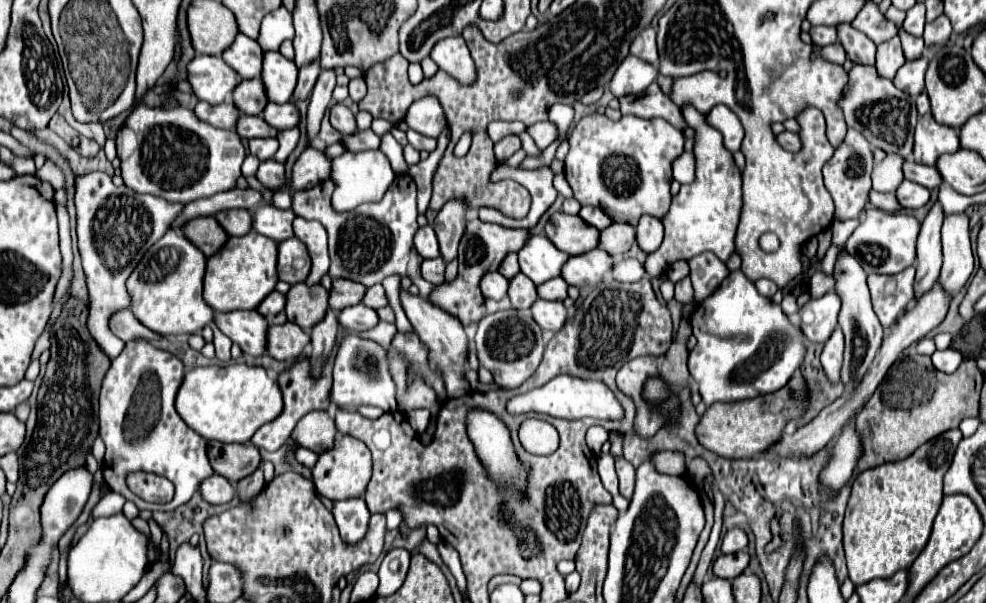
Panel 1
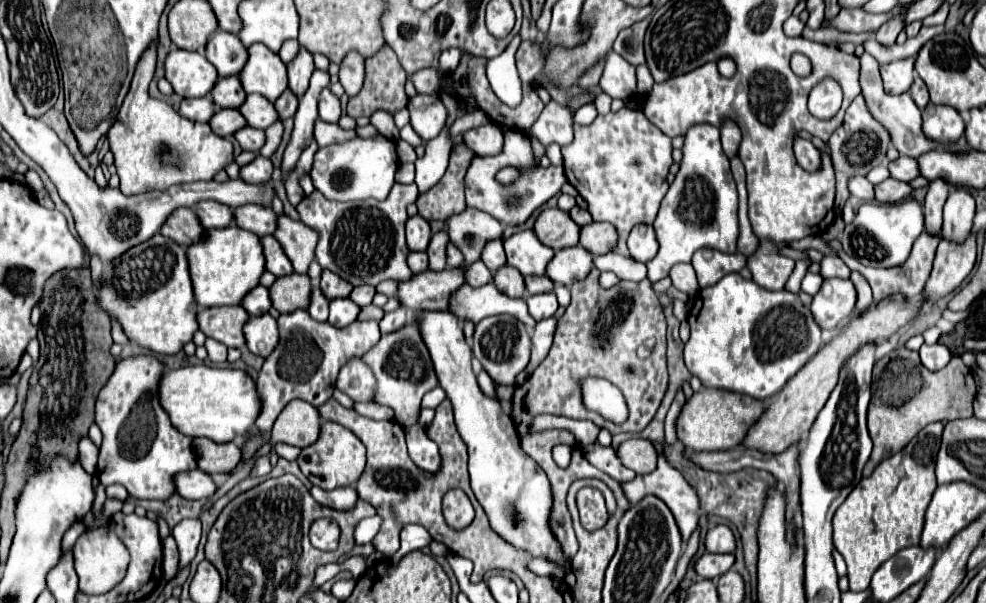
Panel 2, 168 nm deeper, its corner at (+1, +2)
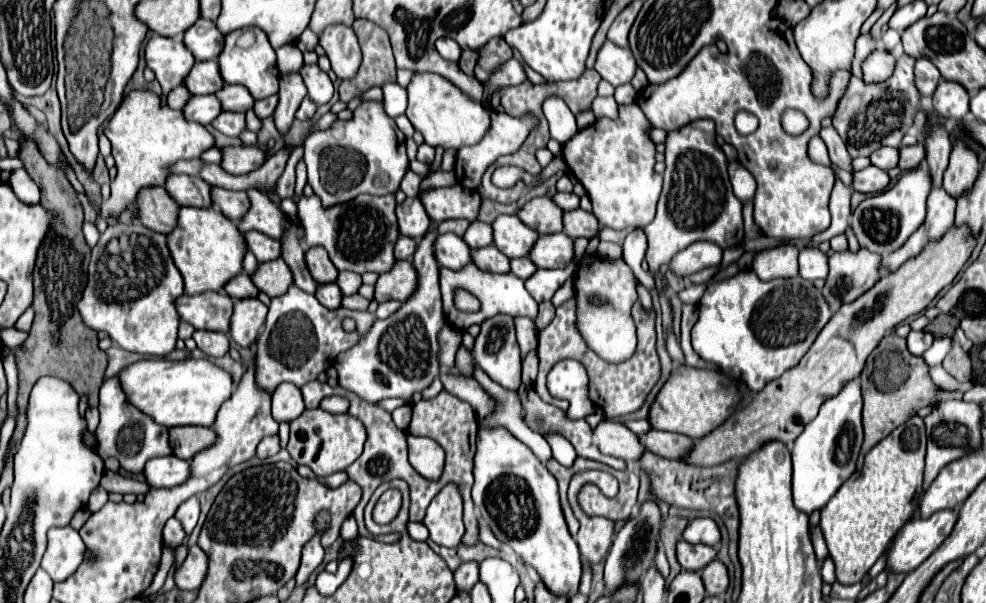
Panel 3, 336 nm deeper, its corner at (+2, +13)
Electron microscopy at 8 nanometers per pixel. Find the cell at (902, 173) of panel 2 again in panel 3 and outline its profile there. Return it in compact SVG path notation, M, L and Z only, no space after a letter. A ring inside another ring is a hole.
M880 148L870 156L870 162L882 170L892 170L898 166L898 158L900 158L900 150L898 148Z

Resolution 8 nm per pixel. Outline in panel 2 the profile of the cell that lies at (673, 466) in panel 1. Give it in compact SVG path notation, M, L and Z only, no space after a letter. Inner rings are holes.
M627 439L615 449L619 461L627 467L633 469L637 475L651 473L657 467L657 451L647 439Z

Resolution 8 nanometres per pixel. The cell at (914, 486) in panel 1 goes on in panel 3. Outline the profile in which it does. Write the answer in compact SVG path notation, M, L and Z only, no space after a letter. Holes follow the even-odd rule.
M912 416L906 424L898 426L892 436L886 436L866 454L864 468L852 474L836 492L836 498L822 508L820 528L836 564L840 584L860 582L884 554L894 534L916 516L924 484L924 456L924 420L920 416Z

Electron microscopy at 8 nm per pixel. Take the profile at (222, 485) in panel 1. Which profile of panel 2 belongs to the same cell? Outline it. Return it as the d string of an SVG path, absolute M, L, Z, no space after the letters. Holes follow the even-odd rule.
M201 469L177 473L173 477L173 483L177 487L177 495L181 495L183 499L209 499L217 491L217 485L213 483L211 475Z

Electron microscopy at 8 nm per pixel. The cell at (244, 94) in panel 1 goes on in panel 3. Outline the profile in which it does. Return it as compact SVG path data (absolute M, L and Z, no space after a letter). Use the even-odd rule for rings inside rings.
M216 60L194 64L194 68L192 68L192 72L186 76L184 84L186 84L186 88L188 88L194 96L214 94L214 92L218 92L220 88L224 88L224 80L220 80L220 70L218 70Z

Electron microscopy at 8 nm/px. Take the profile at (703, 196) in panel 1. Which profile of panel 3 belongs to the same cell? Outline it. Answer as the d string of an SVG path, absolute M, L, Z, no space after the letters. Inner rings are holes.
M694 120L680 130L668 132L664 190L658 200L656 218L644 228L650 242L646 262L652 274L660 274L660 266L670 264L680 250L696 240L716 242L720 248L740 246L744 240L742 202L732 194L724 152L708 138L714 138L714 132L712 120Z

